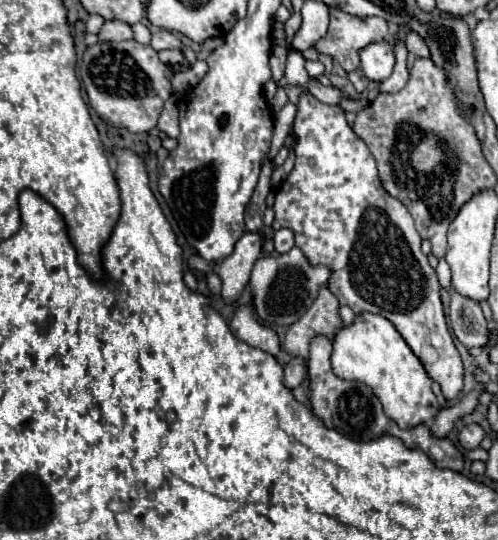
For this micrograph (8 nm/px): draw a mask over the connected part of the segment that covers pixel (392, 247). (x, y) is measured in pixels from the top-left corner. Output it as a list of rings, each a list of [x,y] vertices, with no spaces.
[[[302,94],[298,102],[298,114],[294,120],[296,138],[296,162],[294,170],[286,178],[286,186],[276,190],[276,220],[272,228],[290,228],[296,234],[296,246],[302,250],[312,266],[324,264],[330,268],[328,286],[340,304],[358,312],[372,312],[388,318],[412,352],[424,364],[428,376],[442,386],[444,398],[452,400],[462,390],[462,358],[456,350],[446,326],[444,306],[440,300],[440,286],[434,268],[420,250],[420,234],[406,206],[390,196],[380,178],[372,152],[352,132],[340,106],[318,102],[312,94]]]

